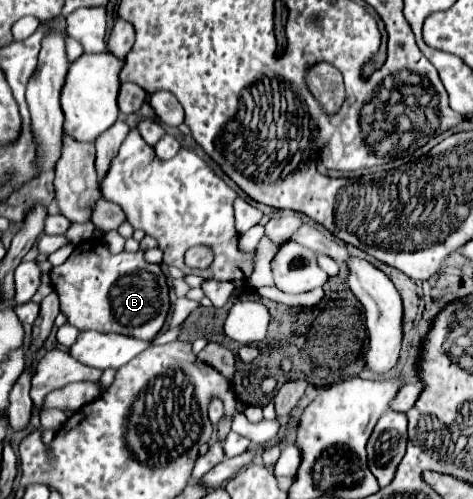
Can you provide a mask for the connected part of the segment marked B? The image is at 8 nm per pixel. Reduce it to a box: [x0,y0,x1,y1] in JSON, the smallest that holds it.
[51,239,171,341]

